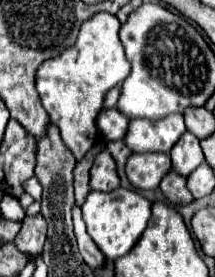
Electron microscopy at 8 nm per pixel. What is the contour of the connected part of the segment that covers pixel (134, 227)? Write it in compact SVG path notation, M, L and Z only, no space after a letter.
M115 188L111 192L91 190L83 204L83 218L87 224L87 232L97 248L105 254L105 258L115 260L119 256L125 256L147 228L147 222L151 218L151 202L141 194L125 188Z

